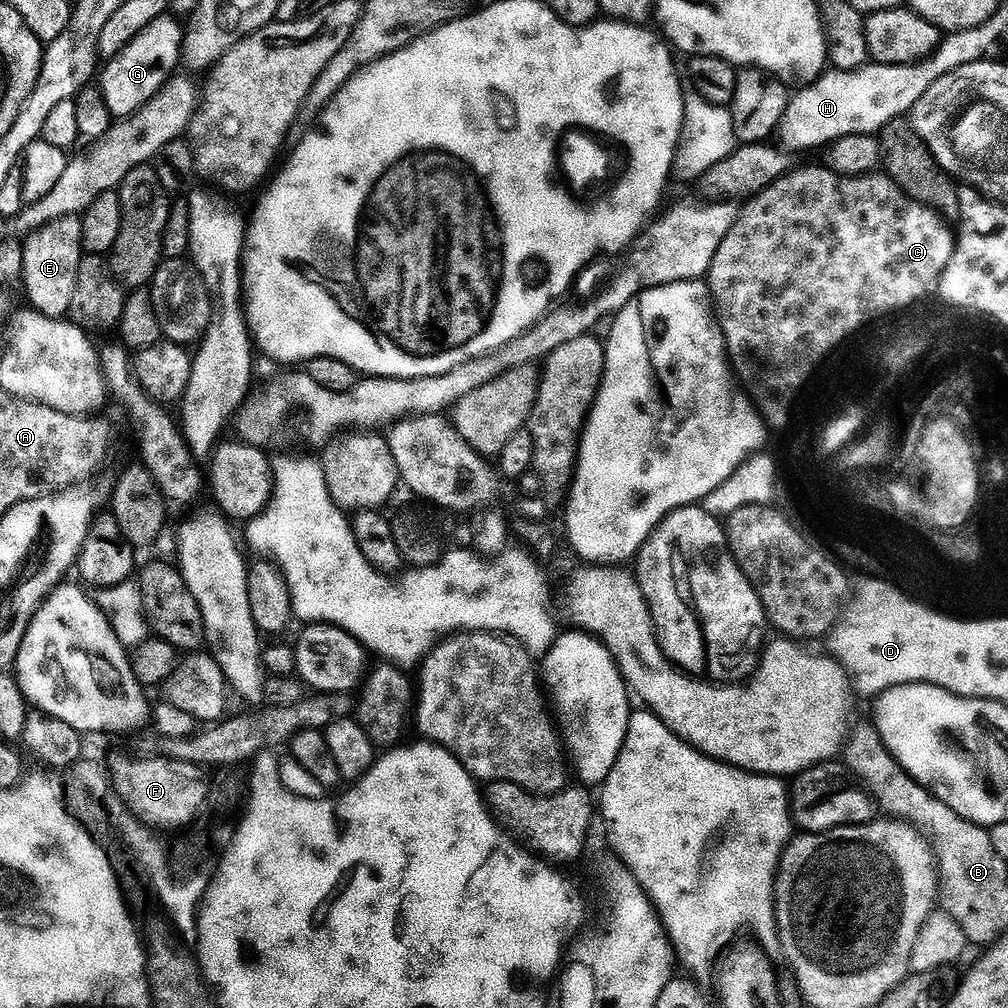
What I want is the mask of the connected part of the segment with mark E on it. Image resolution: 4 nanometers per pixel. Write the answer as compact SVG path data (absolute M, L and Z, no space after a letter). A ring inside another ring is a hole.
M72 208L72 212L56 212L56 216L48 216L48 220L42 221L32 230L30 241L26 240L23 245L22 281L28 290L29 305L43 316L61 319L71 311L77 274L84 259L84 213L83 208Z

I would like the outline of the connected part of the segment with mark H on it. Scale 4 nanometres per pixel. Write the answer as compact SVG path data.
M992 20L990 21L990 28L988 28L985 24L981 24L977 28L965 28L961 29L956 33L951 33L950 35L947 35L940 43L939 47L936 49L936 51L932 54L931 58L921 61L917 65L909 65L909 64L878 64L875 62L865 64L861 66L861 68L857 68L856 70L839 70L839 69L831 69L830 71L827 71L826 73L823 73L821 77L815 81L813 84L809 84L806 87L803 87L802 89L799 89L797 92L799 92L796 96L792 96L789 99L789 104L787 106L787 110L784 111L783 118L780 120L780 124L777 127L776 131L776 138L779 138L780 142L778 142L779 147L781 149L784 149L785 151L788 151L792 154L797 154L796 152L800 150L810 150L812 148L822 148L826 145L832 143L835 140L838 140L841 137L846 137L847 135L860 135L860 134L868 134L873 135L876 133L879 133L880 130L885 127L890 121L903 117L904 115L907 115L910 111L912 111L913 108L916 107L916 104L918 101L921 100L922 96L926 94L926 90L930 88L934 84L936 80L940 80L944 76L948 76L951 74L954 74L960 70L960 68L964 65L973 64L973 62L978 61L980 59L983 59L988 51L994 44L995 40L999 37L999 30L994 30L992 28Z

